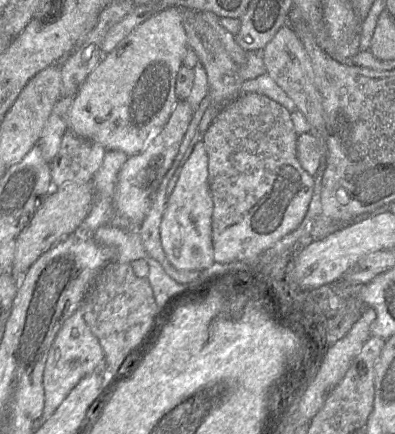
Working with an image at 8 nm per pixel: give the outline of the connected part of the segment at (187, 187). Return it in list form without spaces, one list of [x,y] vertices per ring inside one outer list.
[[[203,140],[193,148],[169,195],[160,222],[160,238],[168,260],[179,270],[204,270],[214,263],[213,200],[208,182],[208,155]]]

